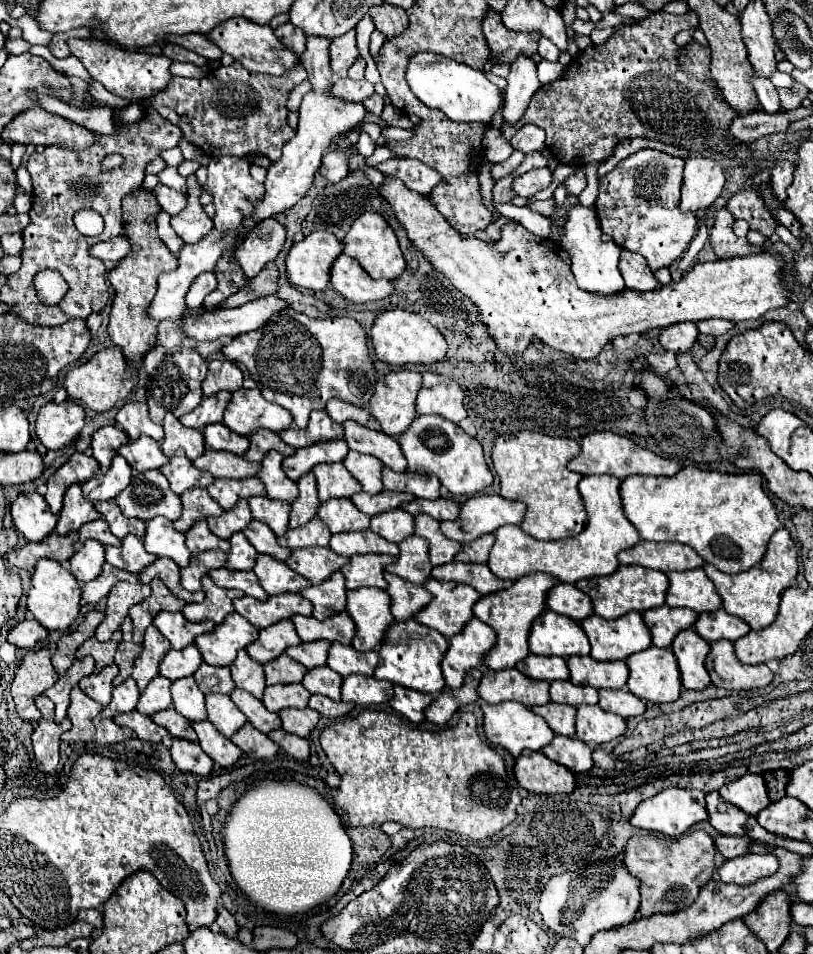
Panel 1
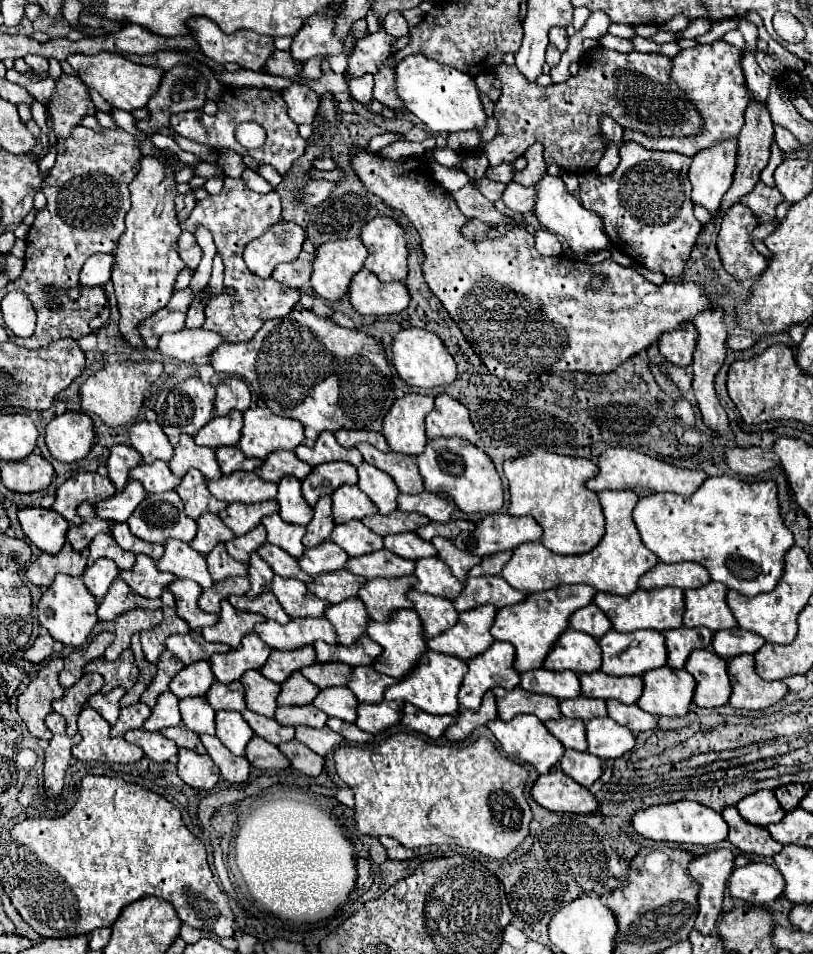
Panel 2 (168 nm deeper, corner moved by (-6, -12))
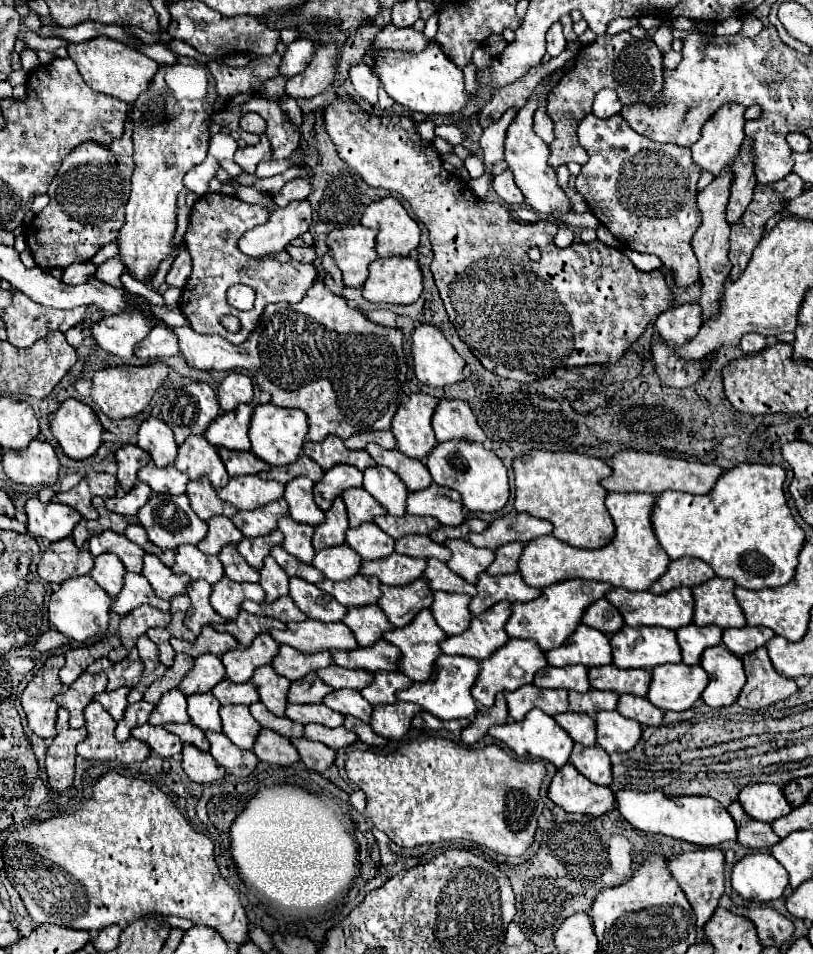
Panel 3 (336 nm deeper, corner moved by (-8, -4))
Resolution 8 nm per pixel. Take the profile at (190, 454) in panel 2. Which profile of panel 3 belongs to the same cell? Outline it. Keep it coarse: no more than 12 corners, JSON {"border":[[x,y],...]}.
{"border":[[198,435],[178,447],[174,467],[214,489],[230,475],[216,447]]}

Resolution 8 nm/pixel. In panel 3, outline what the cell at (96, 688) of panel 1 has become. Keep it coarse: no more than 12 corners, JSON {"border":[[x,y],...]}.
{"border":[[128,687],[98,693],[96,699],[116,721],[124,715]]}

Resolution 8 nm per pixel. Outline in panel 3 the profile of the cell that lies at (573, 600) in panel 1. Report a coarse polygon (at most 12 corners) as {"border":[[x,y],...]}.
{"border":[[606,599],[592,603],[582,623],[606,635],[620,631],[622,615]]}

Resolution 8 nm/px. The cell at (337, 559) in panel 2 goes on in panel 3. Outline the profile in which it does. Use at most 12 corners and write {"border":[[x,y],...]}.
{"border":[[346,543],[316,551],[312,565],[332,581],[354,577],[362,557]]}

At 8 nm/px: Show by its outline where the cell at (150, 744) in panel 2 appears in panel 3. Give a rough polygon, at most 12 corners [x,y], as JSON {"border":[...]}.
{"border":[[150,723],[134,727],[132,735],[150,745],[158,757],[182,751],[182,741],[164,727]]}

